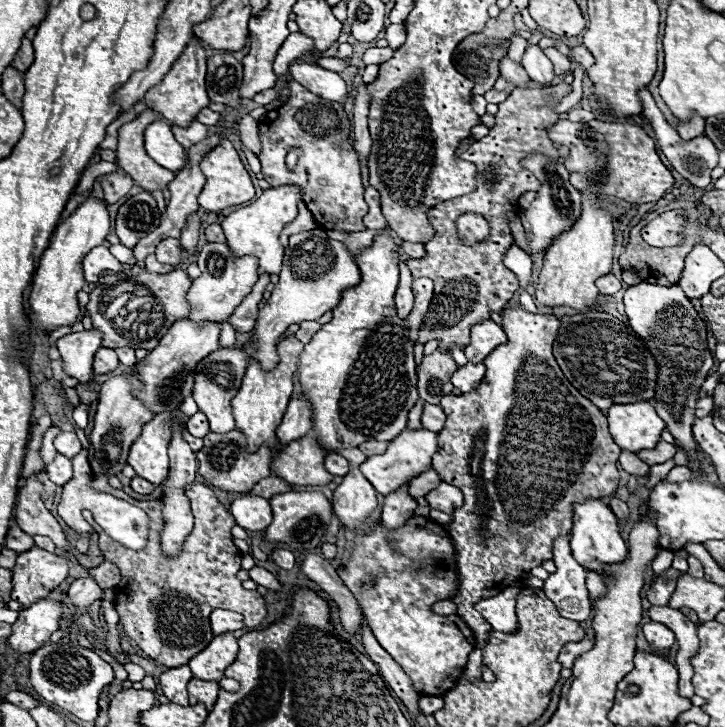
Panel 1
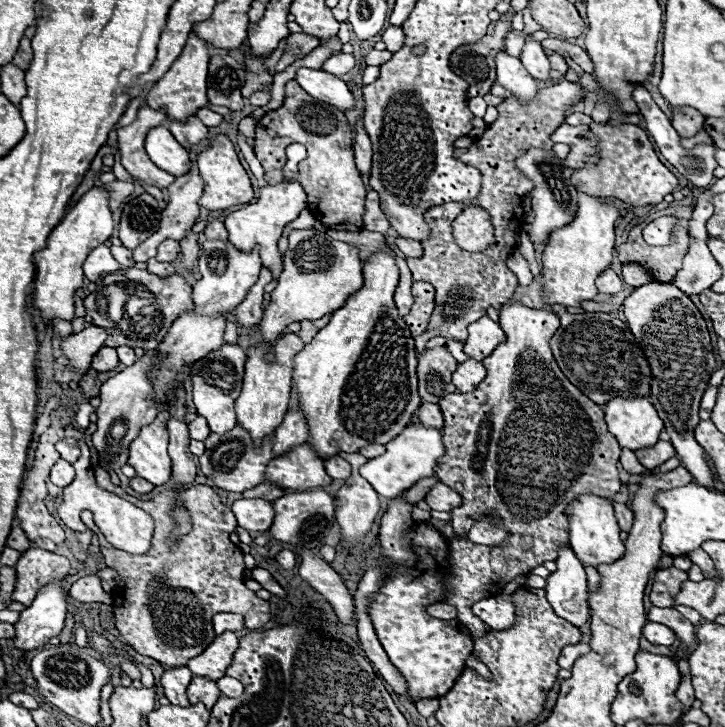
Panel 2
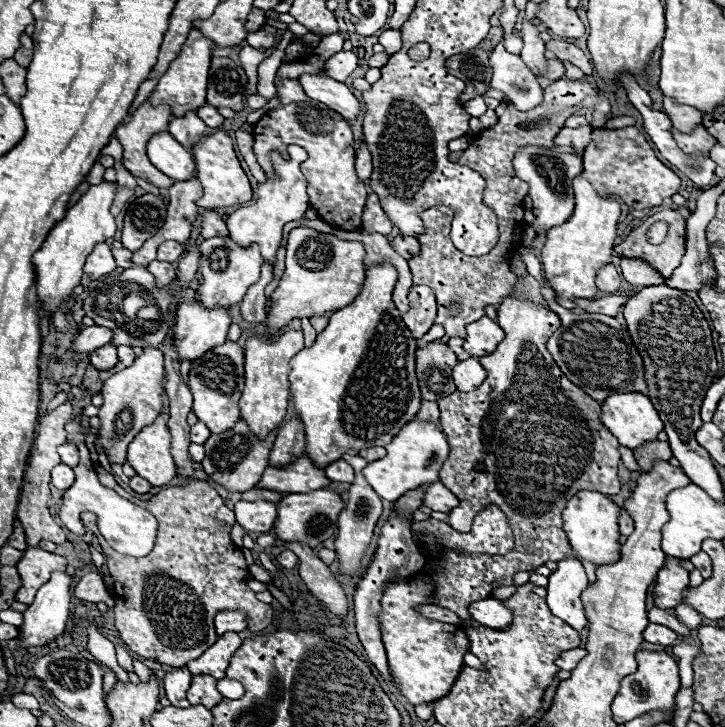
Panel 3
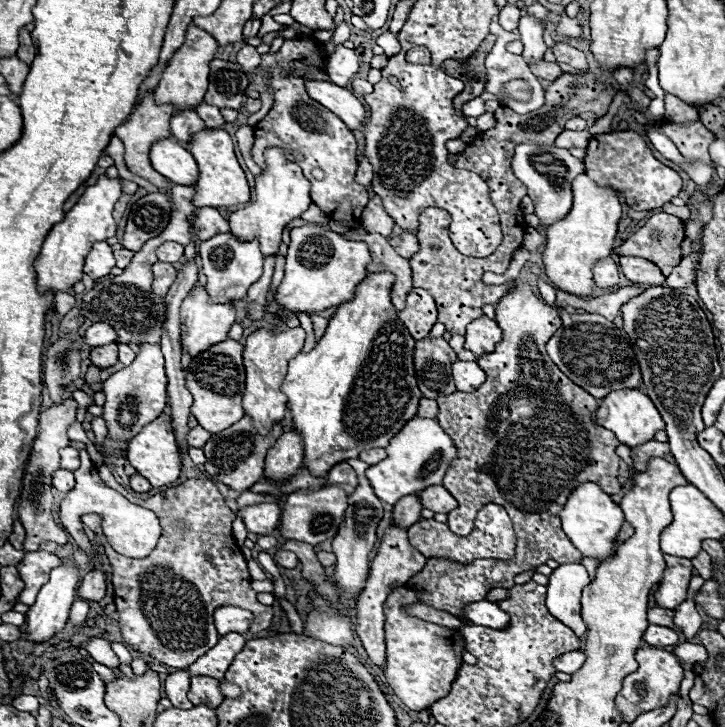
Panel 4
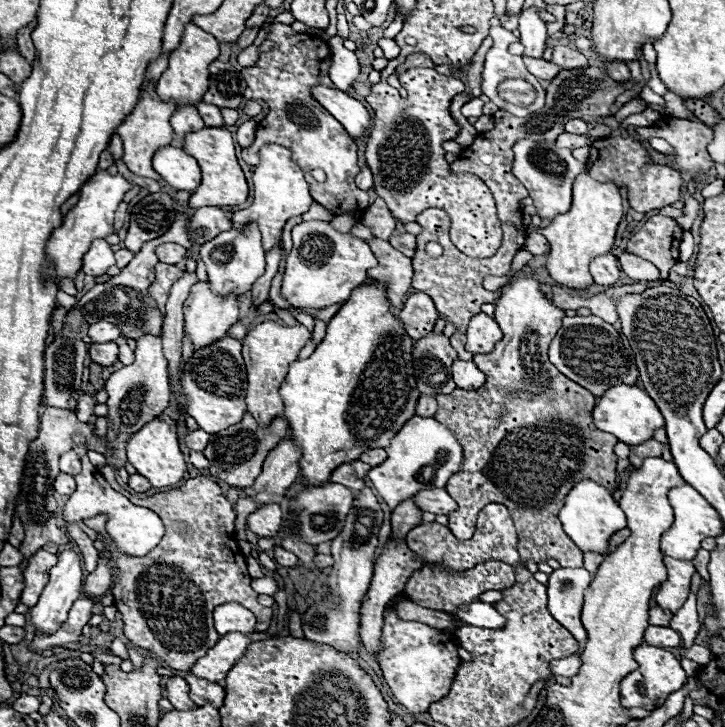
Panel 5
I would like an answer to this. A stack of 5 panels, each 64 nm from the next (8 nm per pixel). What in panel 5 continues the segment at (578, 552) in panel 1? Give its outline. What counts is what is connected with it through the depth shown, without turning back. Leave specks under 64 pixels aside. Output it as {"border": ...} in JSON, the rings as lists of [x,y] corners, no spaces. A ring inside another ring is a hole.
{"border":[[[582,480],[578,482],[566,496],[566,504],[560,510],[558,518],[562,520],[564,532],[570,536],[570,540],[582,550],[582,552],[596,552],[596,554],[606,554],[608,550],[608,540],[612,538],[612,532],[618,532],[626,528],[626,516],[620,510],[620,506],[614,502],[612,494],[592,482],[592,480]]]}

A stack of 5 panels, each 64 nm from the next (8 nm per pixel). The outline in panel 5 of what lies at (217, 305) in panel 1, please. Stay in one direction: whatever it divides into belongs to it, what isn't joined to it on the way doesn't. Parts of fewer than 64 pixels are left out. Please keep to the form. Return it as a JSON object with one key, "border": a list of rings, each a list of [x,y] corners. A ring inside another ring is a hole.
{"border":[[[248,224],[248,228],[244,228],[242,232],[232,228],[228,232],[218,234],[214,240],[202,244],[200,258],[206,264],[208,282],[212,282],[212,292],[216,292],[218,296],[230,296],[230,294],[242,296],[252,288],[252,284],[264,274],[266,266],[260,238],[262,236],[256,224]]]}

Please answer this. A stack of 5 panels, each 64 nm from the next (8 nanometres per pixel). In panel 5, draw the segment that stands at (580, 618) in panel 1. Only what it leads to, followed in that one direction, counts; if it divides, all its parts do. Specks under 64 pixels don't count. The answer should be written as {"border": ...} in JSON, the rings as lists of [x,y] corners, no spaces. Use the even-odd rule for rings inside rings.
{"border":[[[558,568],[548,580],[548,610],[566,630],[572,632],[580,644],[586,640],[586,630],[580,622],[580,610],[584,590],[590,582],[592,574],[584,568]]]}

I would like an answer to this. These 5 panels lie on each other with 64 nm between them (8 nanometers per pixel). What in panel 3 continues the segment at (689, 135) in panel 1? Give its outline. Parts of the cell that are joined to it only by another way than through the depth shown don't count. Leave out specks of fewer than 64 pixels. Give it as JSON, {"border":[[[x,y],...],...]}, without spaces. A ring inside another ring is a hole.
{"border":[[[664,98],[664,110],[670,116],[672,124],[676,130],[680,132],[692,132],[698,124],[702,124],[702,112],[692,108],[692,106],[684,106],[684,104],[676,104],[670,98]]]}

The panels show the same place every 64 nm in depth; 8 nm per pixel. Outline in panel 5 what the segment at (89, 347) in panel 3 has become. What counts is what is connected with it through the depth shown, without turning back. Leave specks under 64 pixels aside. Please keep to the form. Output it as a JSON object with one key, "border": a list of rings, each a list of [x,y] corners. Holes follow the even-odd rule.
{"border":[[[96,322],[96,324],[90,326],[88,336],[90,336],[92,342],[96,342],[96,344],[102,342],[104,344],[104,342],[114,342],[120,336],[120,330],[110,322]]]}

